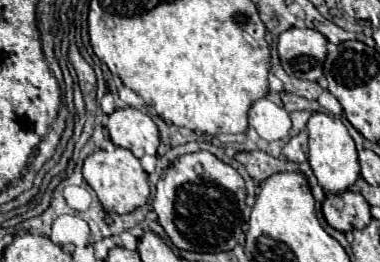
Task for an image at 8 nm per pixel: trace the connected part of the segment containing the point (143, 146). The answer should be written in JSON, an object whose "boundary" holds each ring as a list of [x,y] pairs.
{"boundary":[[[119,108],[107,118],[109,138],[115,146],[131,150],[137,158],[157,154],[159,130],[157,124],[137,108]]]}

